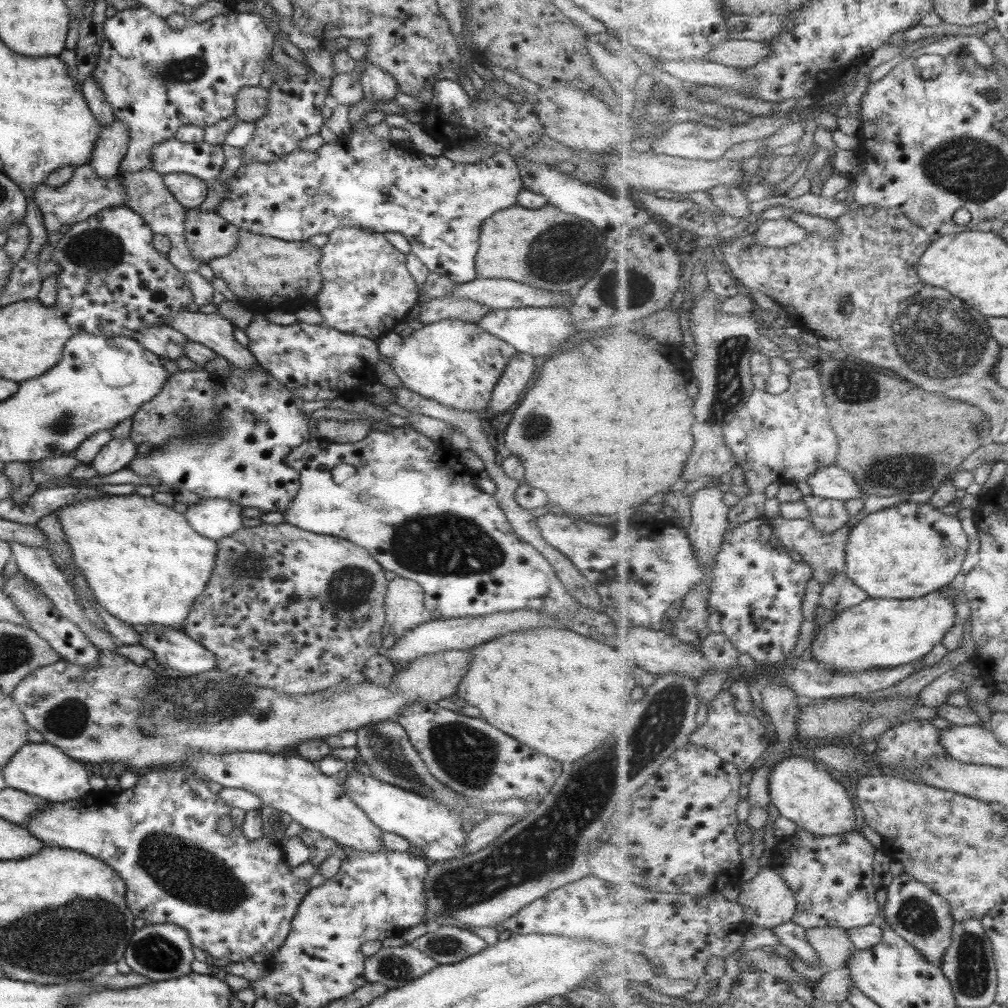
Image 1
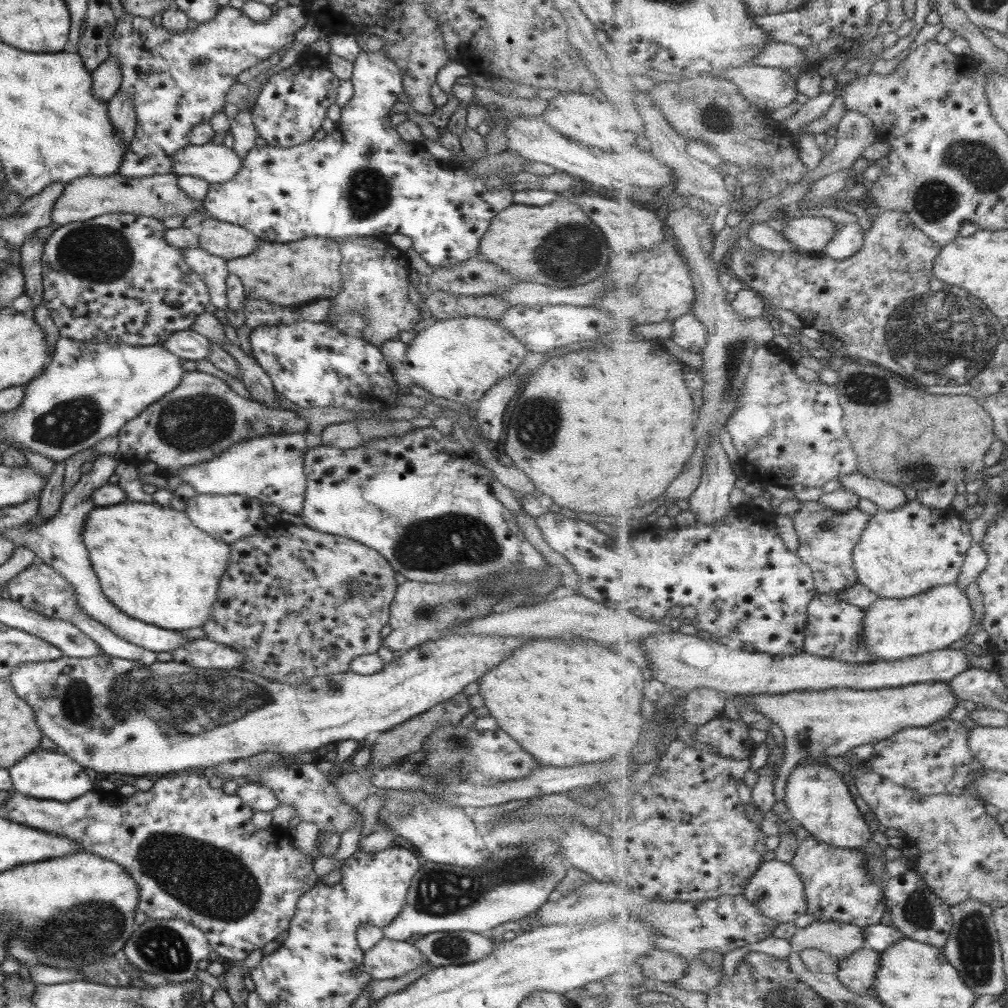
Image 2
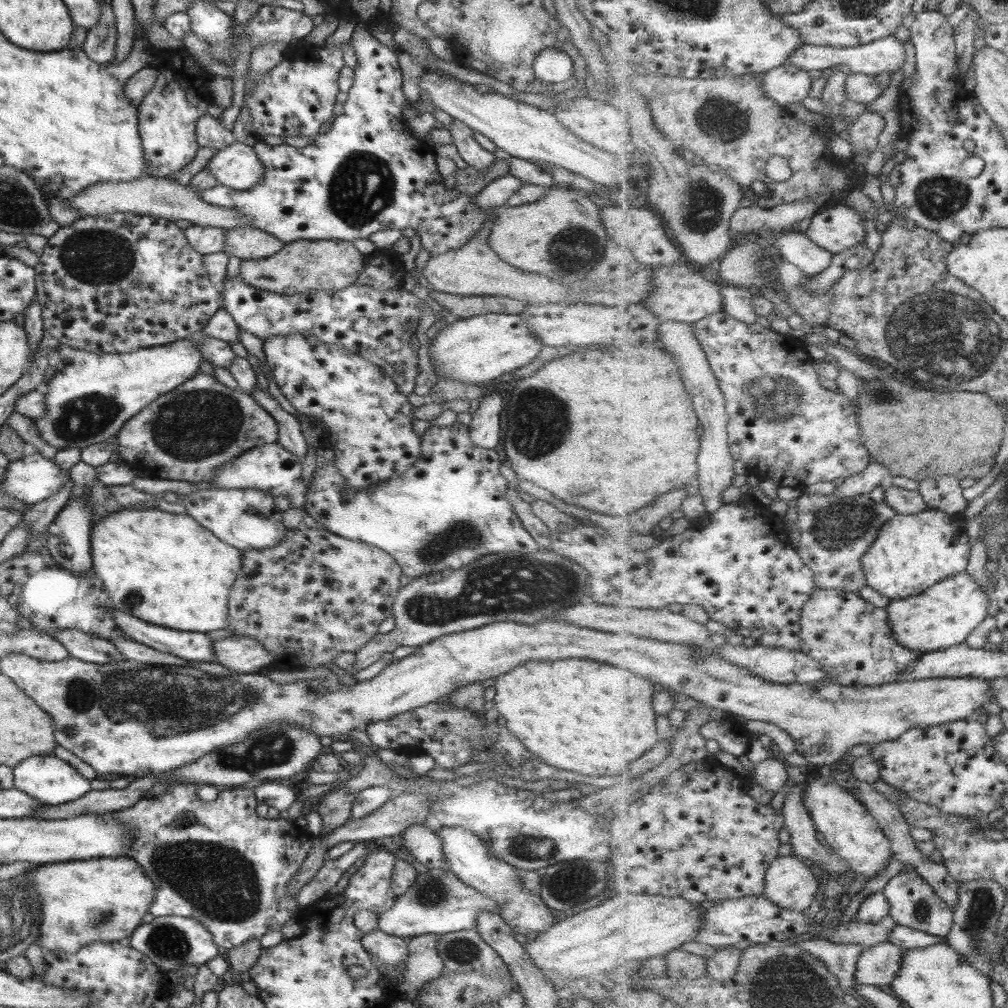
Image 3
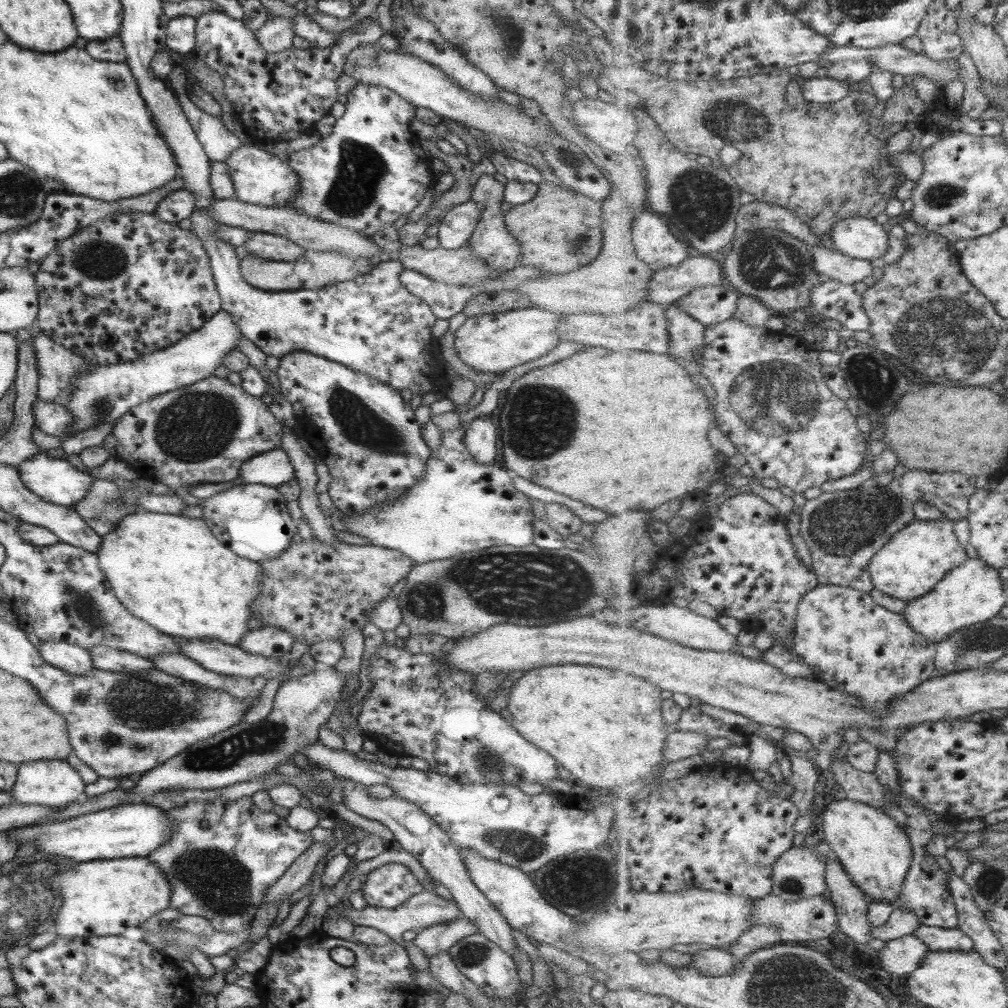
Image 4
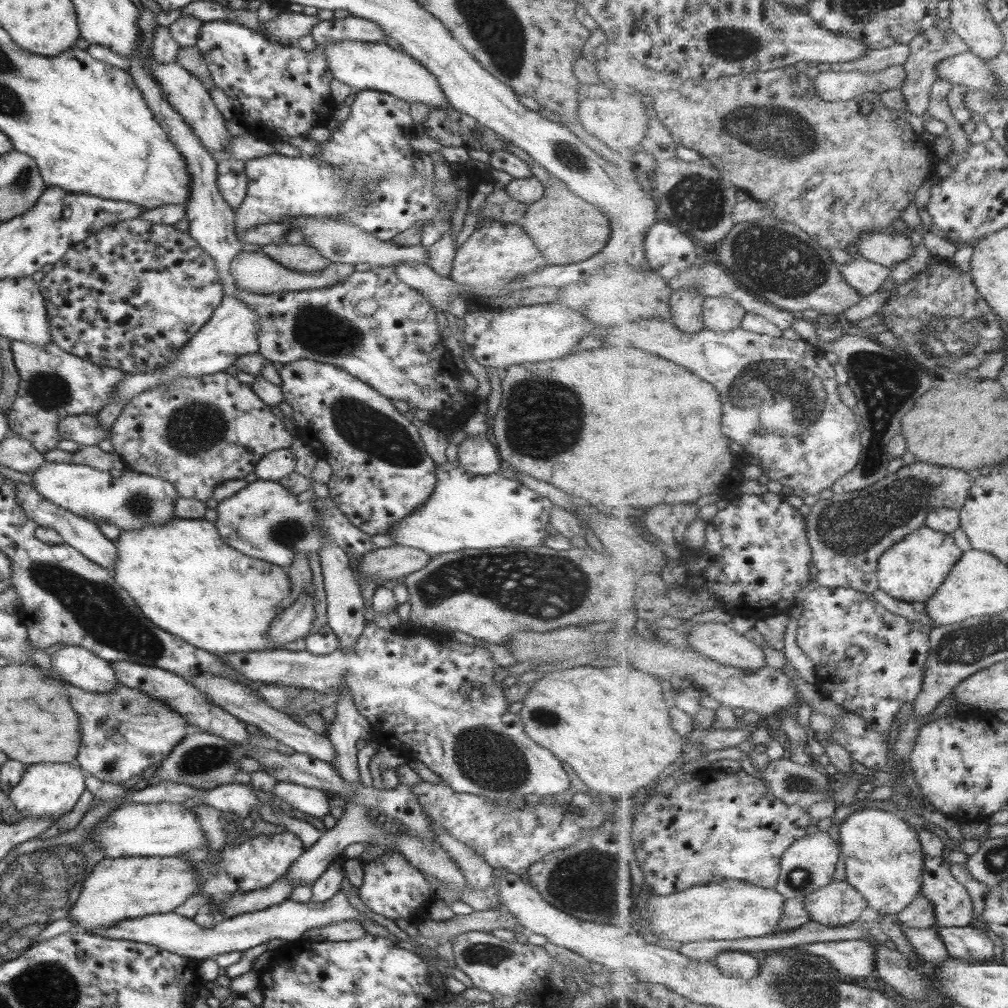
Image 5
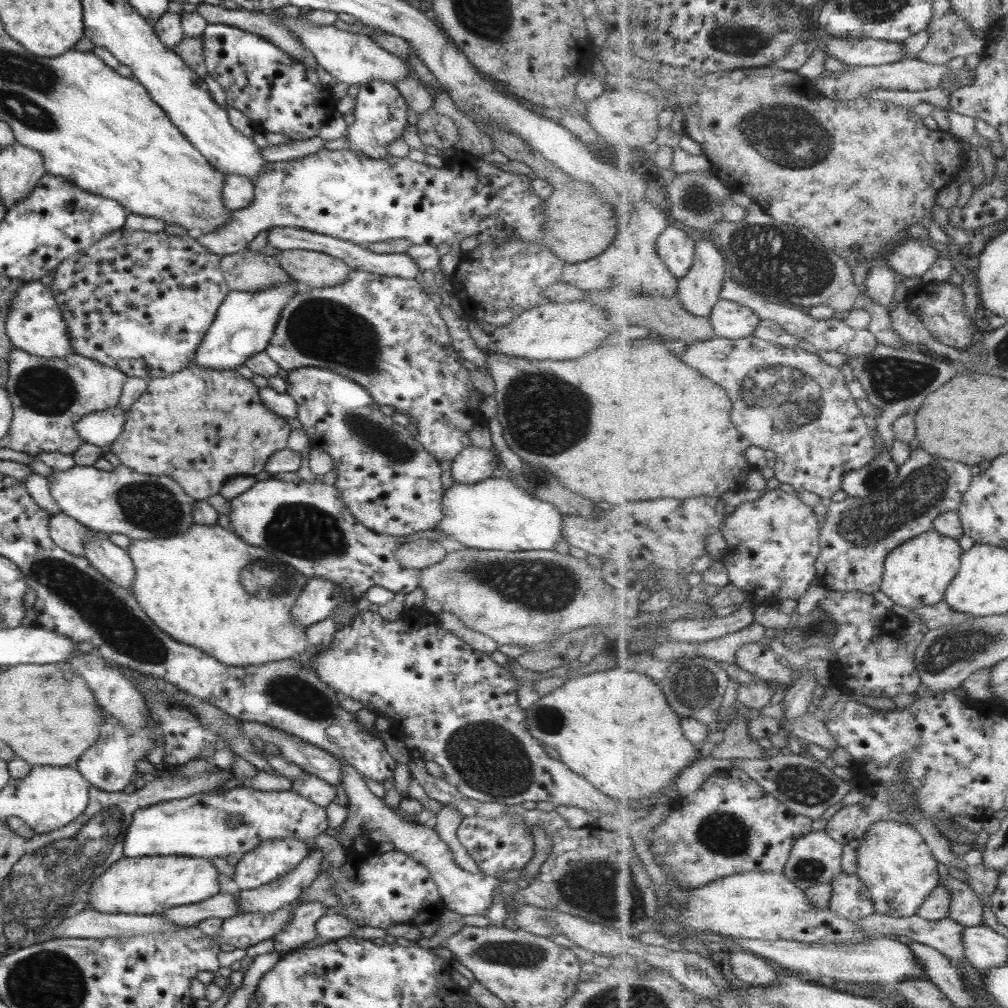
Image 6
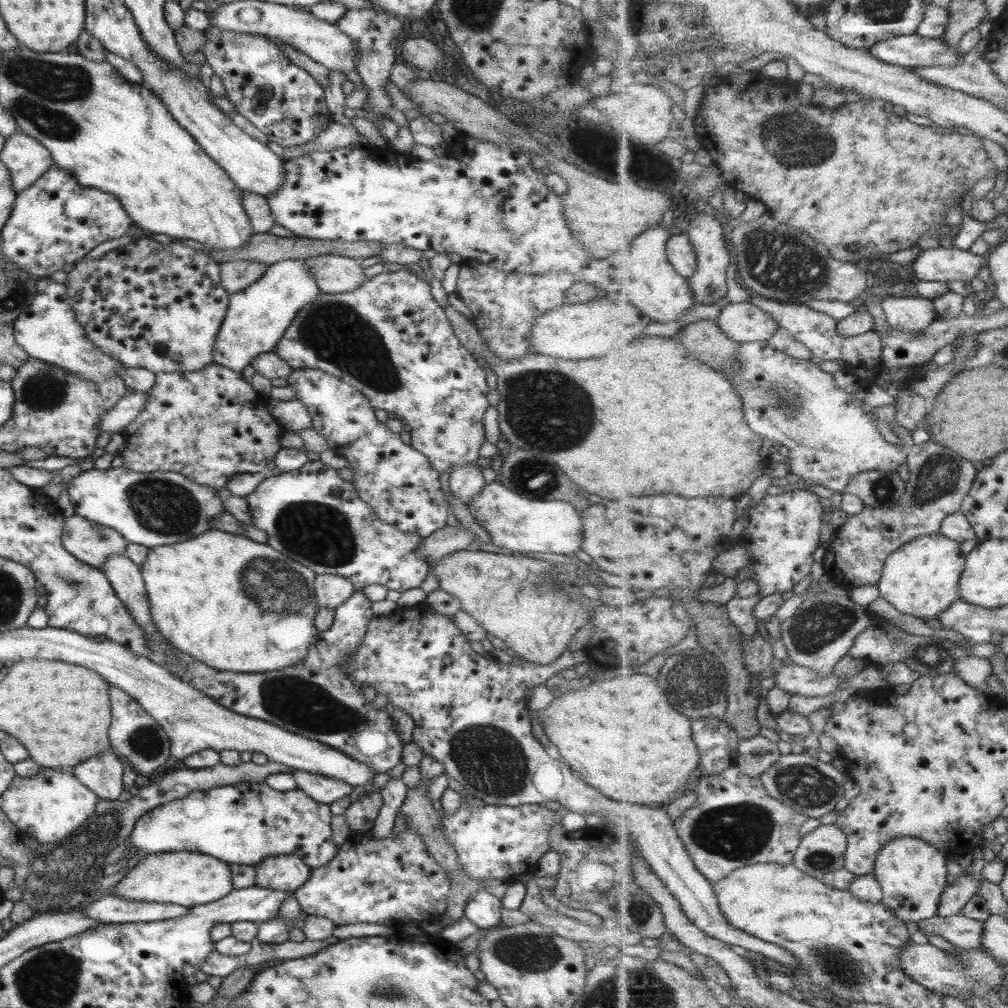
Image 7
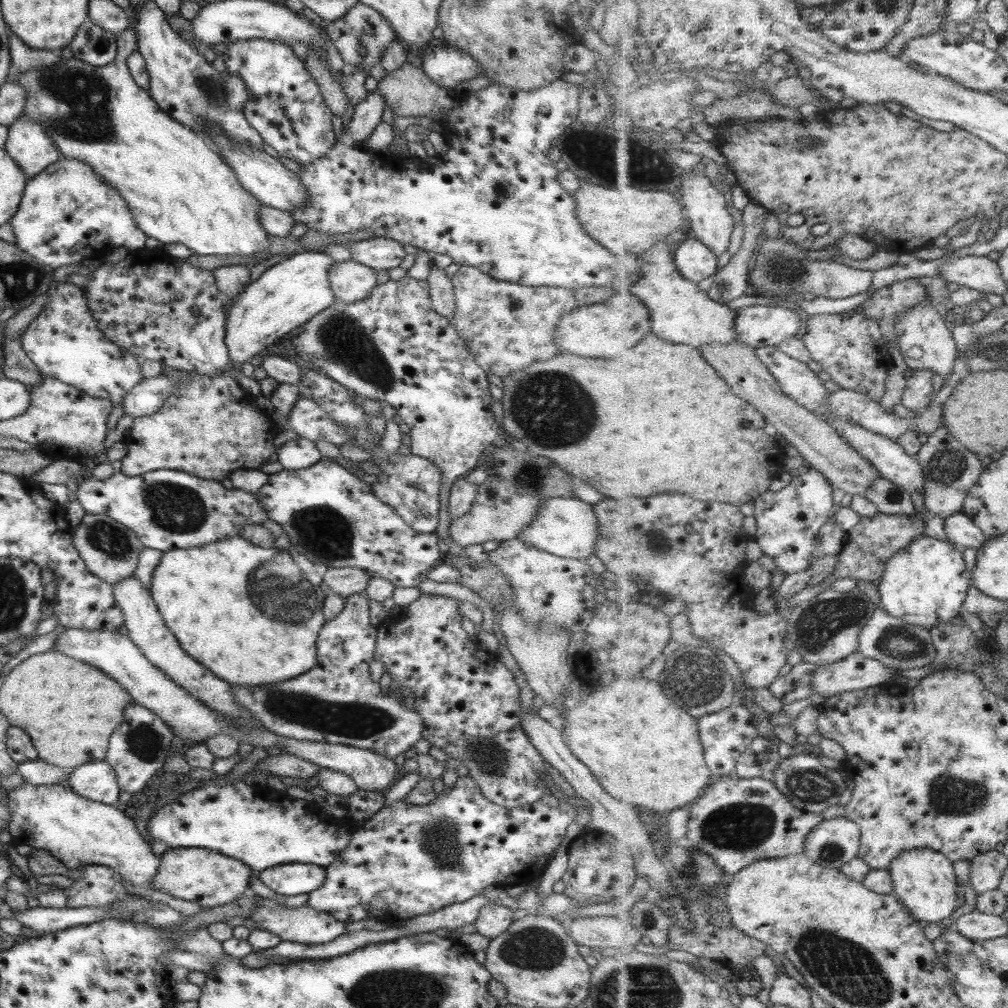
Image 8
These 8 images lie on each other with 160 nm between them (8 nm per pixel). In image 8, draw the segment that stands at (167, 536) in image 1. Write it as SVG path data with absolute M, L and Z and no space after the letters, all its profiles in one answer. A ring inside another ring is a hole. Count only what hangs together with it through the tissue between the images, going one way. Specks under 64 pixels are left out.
M232 536L183 550L163 551L151 573L148 591L164 625L169 628L186 656L200 663L229 686L261 688L265 684L291 680L316 664L315 640L321 625L326 622L319 604L321 592L325 588L322 582L315 586L308 584L285 550L261 548L240 536ZM253 568L257 568L257 576ZM251 570L253 576L247 578ZM247 592L251 600L245 598ZM255 592L259 598L257 608L261 612L253 606Z

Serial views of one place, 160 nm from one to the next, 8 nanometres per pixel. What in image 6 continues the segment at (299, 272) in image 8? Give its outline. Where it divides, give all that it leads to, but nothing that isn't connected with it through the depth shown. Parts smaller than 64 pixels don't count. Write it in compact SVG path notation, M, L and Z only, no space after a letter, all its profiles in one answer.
M293 280L287 285L273 286L261 292L228 291L195 349L191 363L201 368L225 370L238 368L245 359L261 352L267 346L281 308L285 306L290 296L301 291L301 285Z

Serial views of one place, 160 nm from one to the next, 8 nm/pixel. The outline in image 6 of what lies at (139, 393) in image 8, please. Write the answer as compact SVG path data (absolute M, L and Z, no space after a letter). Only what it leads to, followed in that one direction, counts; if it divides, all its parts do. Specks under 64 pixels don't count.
M109 407L99 412L85 414L73 424L73 430L82 442L102 447L110 445L121 432L125 422L125 410Z

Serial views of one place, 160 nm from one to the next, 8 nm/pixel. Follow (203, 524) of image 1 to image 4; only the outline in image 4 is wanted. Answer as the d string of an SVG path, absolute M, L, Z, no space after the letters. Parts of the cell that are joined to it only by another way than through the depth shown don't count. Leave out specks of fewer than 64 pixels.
M263 484L233 485L206 499L200 499L201 520L207 524L215 540L224 544L241 558L260 563L274 559L291 543L295 534L295 519L291 519L285 508L287 501L276 488Z

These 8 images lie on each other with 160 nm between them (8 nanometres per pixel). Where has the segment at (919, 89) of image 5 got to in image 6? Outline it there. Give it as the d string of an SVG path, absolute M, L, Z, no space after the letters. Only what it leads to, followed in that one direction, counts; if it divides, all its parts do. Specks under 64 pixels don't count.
M956 11L943 20L933 20L931 40L916 56L929 64L947 64L950 60L971 54L981 55L988 42L978 38L968 22Z

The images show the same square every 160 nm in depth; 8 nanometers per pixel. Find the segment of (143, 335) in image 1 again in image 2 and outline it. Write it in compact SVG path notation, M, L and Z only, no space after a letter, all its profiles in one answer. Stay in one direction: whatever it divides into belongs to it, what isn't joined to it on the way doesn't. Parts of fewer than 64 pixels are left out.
M189 327L172 332L163 342L161 348L174 354L180 360L201 360L206 358L211 342L204 336L193 332Z

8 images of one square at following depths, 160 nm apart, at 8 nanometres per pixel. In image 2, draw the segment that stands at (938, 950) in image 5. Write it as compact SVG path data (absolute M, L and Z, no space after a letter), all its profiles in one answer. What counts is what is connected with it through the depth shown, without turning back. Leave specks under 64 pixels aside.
M865 946L842 960L836 975L847 988L863 994L875 982L880 958L881 952Z

